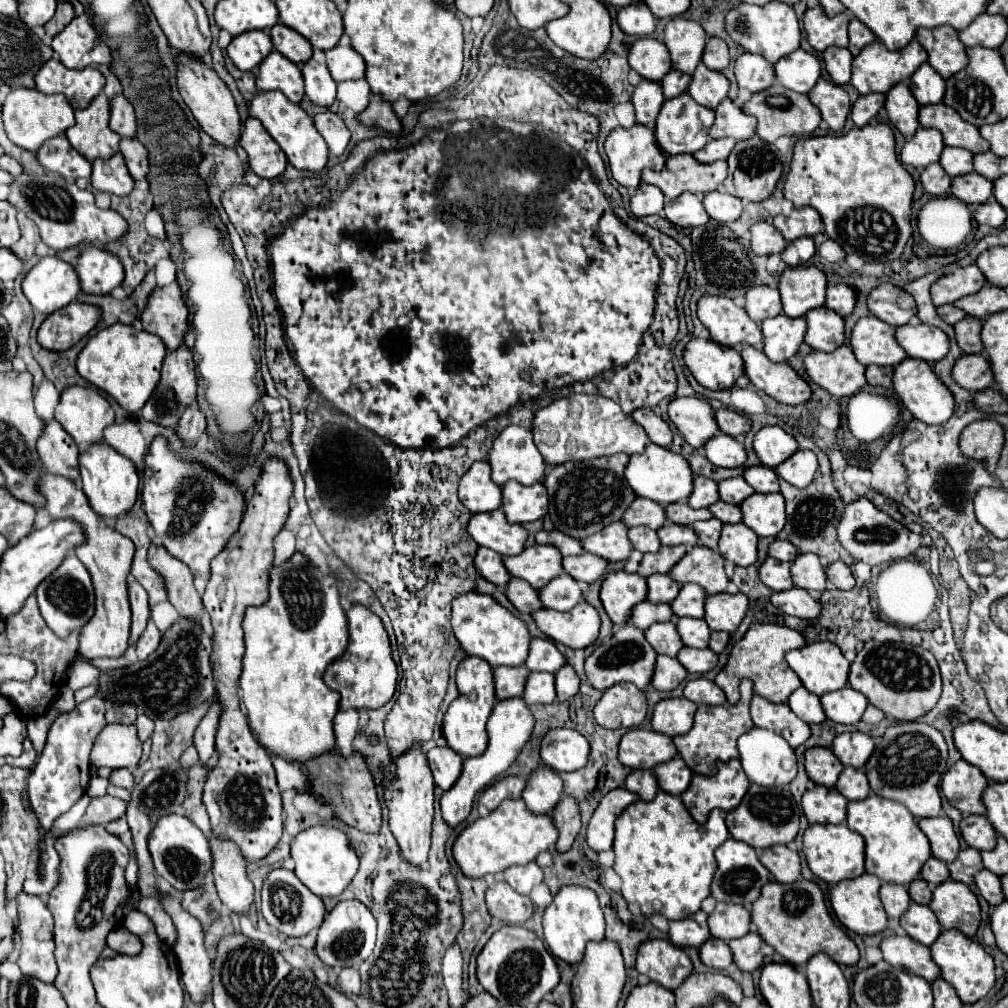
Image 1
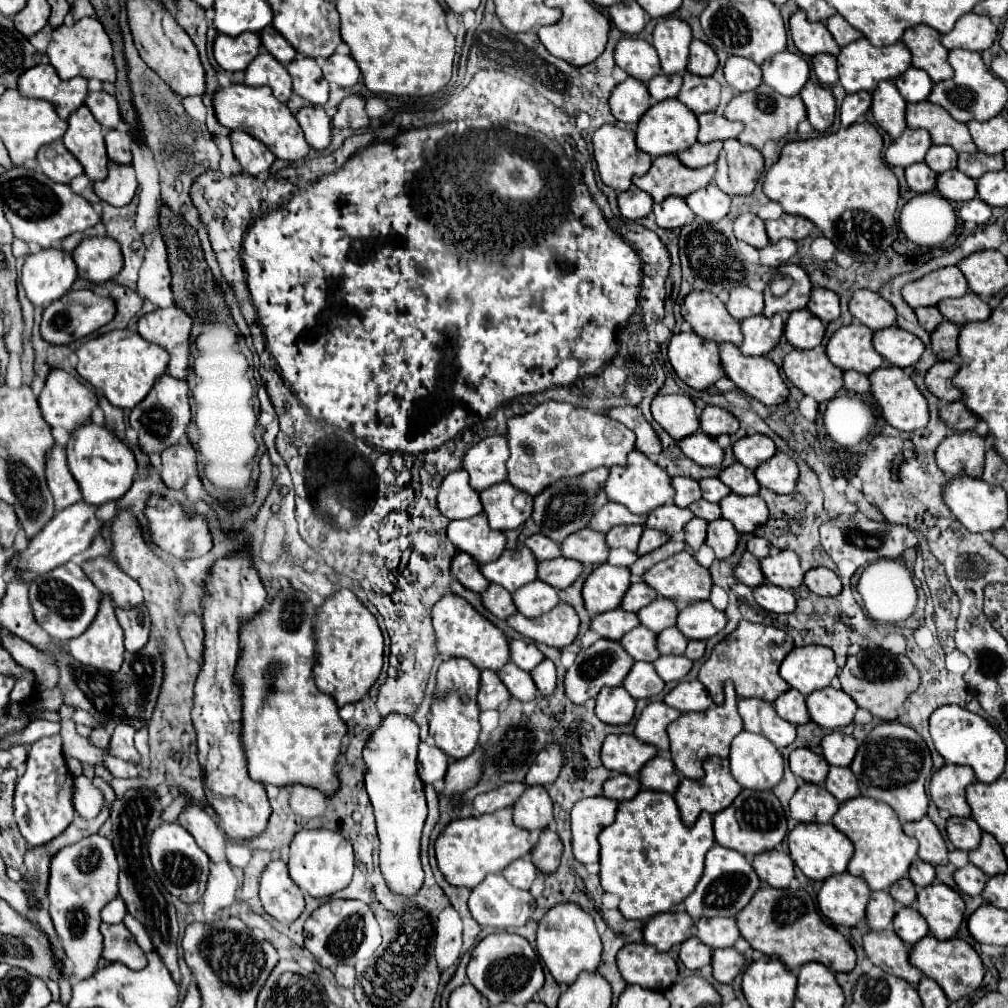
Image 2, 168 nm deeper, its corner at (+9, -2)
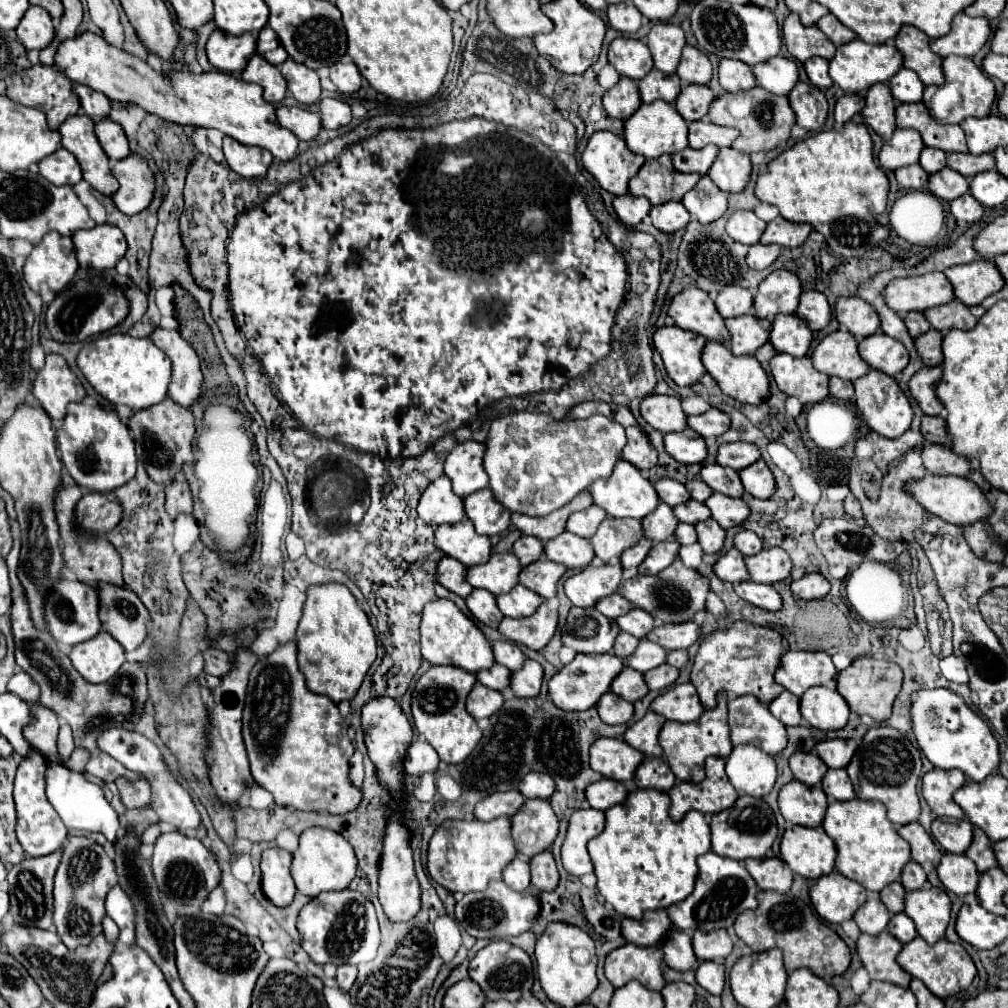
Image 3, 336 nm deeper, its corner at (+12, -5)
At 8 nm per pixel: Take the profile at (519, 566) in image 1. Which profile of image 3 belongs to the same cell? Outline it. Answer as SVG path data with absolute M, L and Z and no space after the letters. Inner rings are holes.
M492 554L486 564L470 566L466 572L466 582L472 588L482 588L492 592L494 596L510 592L518 584L518 574L522 566L518 564L518 558L508 554Z

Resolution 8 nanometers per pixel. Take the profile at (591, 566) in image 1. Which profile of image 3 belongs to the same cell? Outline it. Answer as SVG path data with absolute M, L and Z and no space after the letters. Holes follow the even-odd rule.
M540 558L538 562L532 562L530 566L526 566L520 572L518 582L522 586L526 586L528 590L536 592L538 596L542 596L544 600L556 596L556 584L560 580L560 576L564 574L564 566L562 564L554 564L550 560Z

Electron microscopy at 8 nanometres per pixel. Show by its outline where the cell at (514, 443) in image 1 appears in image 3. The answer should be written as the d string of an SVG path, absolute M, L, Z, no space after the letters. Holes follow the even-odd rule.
M474 440L456 444L446 456L444 474L450 478L452 490L460 498L488 486L486 472L482 470L482 456L484 444Z

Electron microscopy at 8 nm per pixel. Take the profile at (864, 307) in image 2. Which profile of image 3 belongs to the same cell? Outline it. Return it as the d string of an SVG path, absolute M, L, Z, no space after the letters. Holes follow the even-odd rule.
M858 296L838 298L834 306L834 316L840 326L844 326L856 338L870 336L880 328L880 320L874 308Z

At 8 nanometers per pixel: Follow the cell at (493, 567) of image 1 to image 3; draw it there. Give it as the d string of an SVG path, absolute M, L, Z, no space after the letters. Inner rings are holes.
M444 556L444 558L438 560L436 580L446 590L450 590L450 592L454 592L462 598L466 598L472 592L472 586L468 586L468 582L466 582L466 568L450 556Z

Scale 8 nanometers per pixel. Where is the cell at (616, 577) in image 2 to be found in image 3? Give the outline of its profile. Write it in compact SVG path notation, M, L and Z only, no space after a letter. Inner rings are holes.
M604 564L604 566L586 566L564 582L566 596L574 606L590 608L600 598L618 592L622 584L622 566L620 564Z

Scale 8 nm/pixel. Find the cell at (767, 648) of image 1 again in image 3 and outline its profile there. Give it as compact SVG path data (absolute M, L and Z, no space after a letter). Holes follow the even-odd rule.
M734 622L728 630L716 630L700 642L698 654L690 670L690 682L696 686L700 702L704 708L716 706L716 694L726 690L734 696L752 694L760 702L768 704L784 692L780 684L774 682L774 672L778 668L780 656L788 650L788 642L774 630L752 626L748 622Z

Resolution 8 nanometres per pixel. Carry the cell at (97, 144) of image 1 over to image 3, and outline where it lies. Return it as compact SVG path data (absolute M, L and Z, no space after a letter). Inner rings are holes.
M70 116L60 128L62 146L72 152L82 168L84 180L104 196L118 190L118 180L110 172L110 160L94 136L94 122L88 116Z

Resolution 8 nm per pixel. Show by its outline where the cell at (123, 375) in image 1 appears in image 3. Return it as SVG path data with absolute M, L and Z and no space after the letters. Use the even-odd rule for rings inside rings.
M110 334L88 342L78 354L78 366L94 390L114 406L154 406L166 398L170 384L170 358L152 340L130 334Z

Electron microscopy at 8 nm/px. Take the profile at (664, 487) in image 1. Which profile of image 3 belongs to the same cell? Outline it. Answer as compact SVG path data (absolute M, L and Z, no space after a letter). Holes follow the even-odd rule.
M618 460L614 466L614 472L608 480L596 480L594 484L588 486L588 492L592 494L592 500L596 506L600 506L610 518L636 518L642 520L650 512L656 510L658 506L658 494L654 492L654 486L648 478L642 476L642 472L632 466L630 462Z

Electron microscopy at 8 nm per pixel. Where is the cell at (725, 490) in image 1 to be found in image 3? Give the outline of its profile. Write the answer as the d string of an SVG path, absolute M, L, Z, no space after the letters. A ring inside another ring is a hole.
M694 478L694 480L686 482L684 486L686 486L686 490L688 490L690 498L694 498L694 500L698 500L698 502L704 502L704 500L706 500L706 498L712 494L710 486L706 486L706 484L704 484L700 478Z

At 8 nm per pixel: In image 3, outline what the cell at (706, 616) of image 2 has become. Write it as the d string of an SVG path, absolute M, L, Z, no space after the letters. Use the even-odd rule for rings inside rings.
M692 620L684 624L656 626L654 630L650 630L646 640L666 646L666 650L678 650L678 648L690 648L698 640L698 636L700 636L700 626Z

